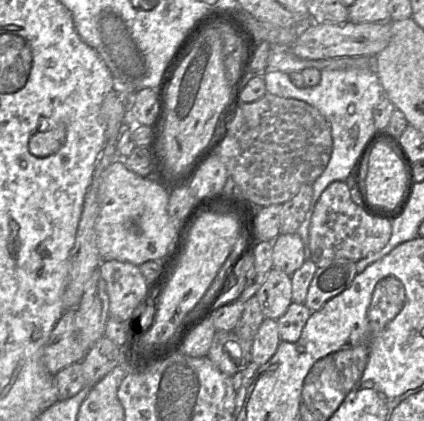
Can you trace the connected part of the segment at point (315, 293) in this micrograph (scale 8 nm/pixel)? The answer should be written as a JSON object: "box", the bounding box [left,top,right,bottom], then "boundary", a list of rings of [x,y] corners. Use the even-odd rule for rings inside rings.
{"box":[304,259,357,312],"boundary":[[[348,259],[322,260],[318,263],[304,304],[313,312],[343,292],[357,274],[356,262]]]}

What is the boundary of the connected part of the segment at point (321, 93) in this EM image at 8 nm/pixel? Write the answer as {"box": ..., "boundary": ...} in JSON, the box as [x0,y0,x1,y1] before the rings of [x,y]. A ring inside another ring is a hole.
{"box":[263,69,385,260],"boundary":[[[371,69],[322,70],[320,83],[305,88],[297,88],[290,80],[289,74],[282,71],[266,71],[263,77],[267,92],[284,98],[302,100],[310,104],[318,109],[331,127],[332,154],[325,170],[312,184],[313,196],[310,208],[297,231],[303,242],[304,259],[312,260],[309,227],[317,201],[330,183],[347,179],[366,142],[378,130],[375,127],[373,111],[385,96],[384,90],[377,73]]]}

